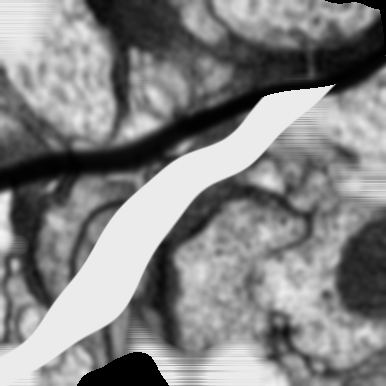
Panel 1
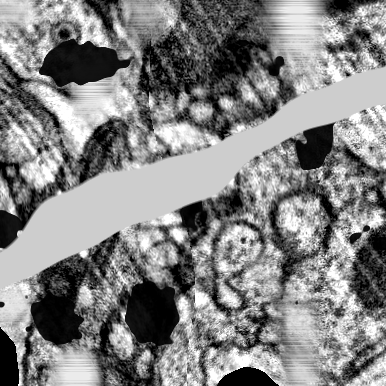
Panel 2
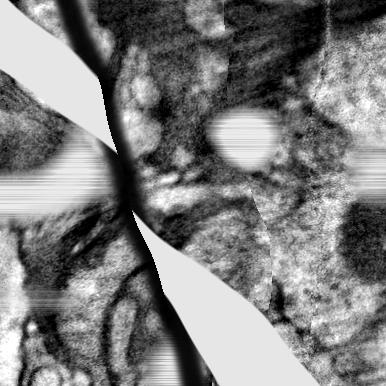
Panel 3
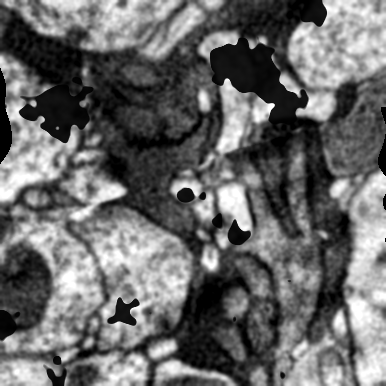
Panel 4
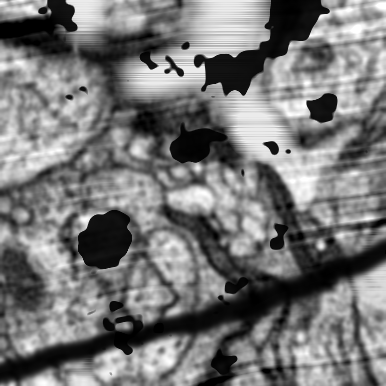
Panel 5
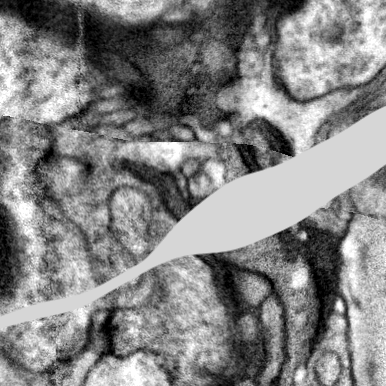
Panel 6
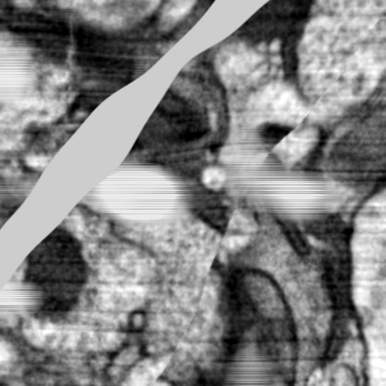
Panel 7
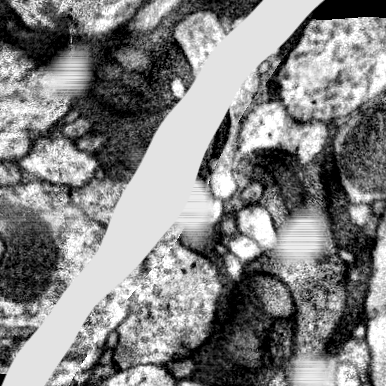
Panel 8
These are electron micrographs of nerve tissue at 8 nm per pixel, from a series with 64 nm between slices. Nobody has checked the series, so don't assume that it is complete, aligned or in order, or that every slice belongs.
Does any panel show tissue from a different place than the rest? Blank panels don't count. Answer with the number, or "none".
none

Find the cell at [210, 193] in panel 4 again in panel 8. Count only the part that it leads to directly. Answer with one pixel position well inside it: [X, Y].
[227, 226]

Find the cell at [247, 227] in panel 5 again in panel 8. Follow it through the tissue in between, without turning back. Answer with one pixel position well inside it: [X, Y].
[245, 249]

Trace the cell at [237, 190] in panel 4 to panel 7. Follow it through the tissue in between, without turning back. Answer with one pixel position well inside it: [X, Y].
[239, 217]

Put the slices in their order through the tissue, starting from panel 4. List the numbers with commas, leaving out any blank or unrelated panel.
4, 8, 7, 1, 3, 6, 2, 5

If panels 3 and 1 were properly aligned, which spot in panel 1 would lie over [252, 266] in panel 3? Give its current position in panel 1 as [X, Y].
[256, 265]

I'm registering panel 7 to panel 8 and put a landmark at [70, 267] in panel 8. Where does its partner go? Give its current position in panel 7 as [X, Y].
[101, 288]

